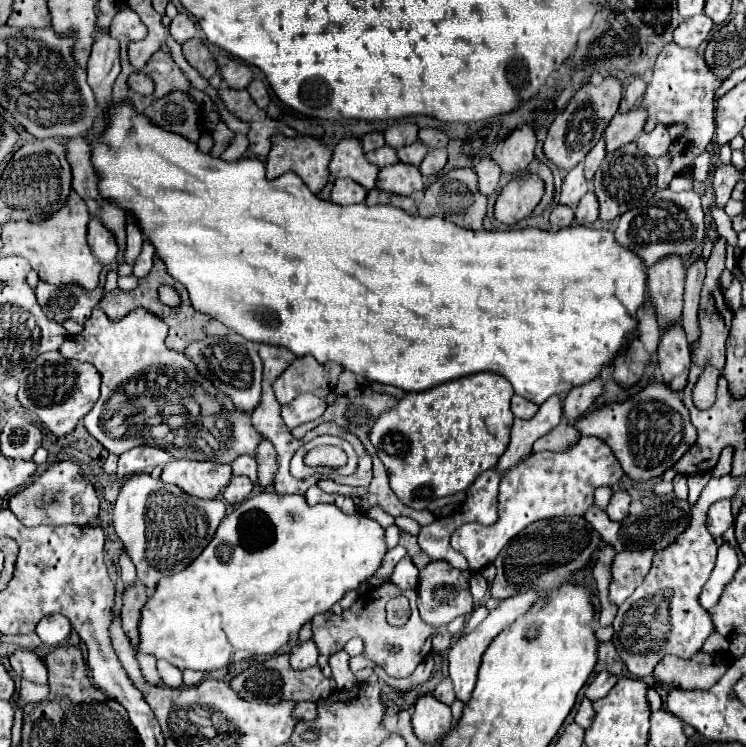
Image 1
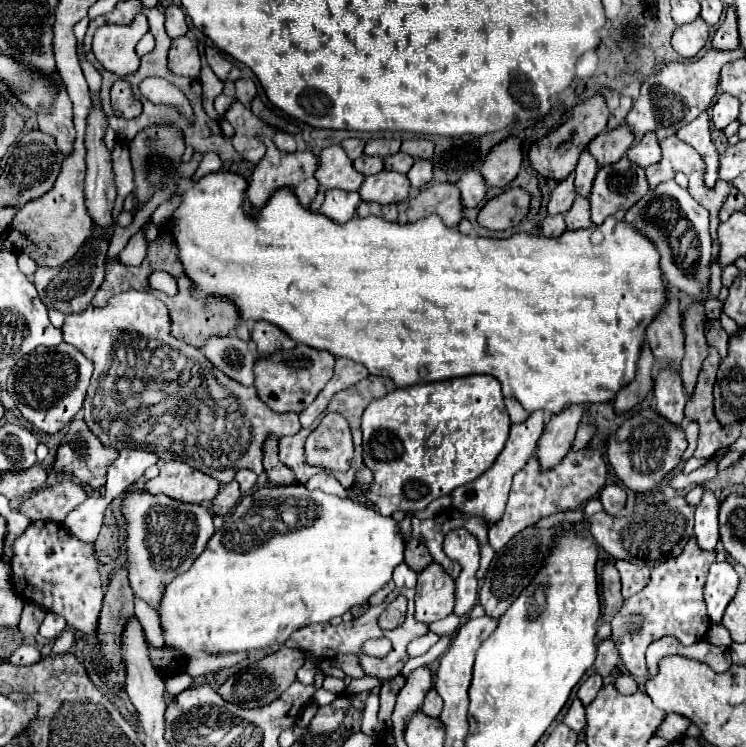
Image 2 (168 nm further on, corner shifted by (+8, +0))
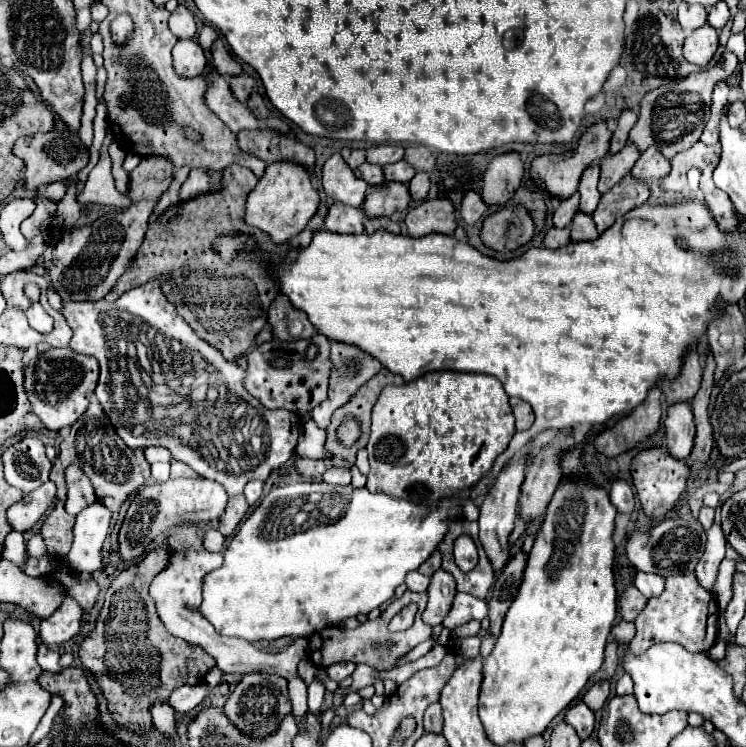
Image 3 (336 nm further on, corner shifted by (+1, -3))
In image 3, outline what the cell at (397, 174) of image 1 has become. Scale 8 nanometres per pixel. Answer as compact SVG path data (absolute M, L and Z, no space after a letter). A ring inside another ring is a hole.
M385 181L383 185L375 185L371 189L367 189L367 197L365 197L365 213L369 217L379 217L379 215L391 215L395 211L403 211L407 209L411 197L409 197L409 189L403 183L389 183Z

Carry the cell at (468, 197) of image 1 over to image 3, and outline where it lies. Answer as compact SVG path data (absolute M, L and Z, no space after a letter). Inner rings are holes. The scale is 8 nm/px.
M433 199L423 201L421 205L413 207L405 217L407 229L411 237L421 237L427 233L445 233L453 235L457 221L455 221L455 207L449 199Z

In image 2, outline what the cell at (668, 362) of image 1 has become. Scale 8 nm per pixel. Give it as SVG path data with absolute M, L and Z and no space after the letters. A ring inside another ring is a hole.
M672 368L660 370L654 378L654 396L656 396L656 412L664 416L670 424L682 426L684 422L684 406L686 406L686 392L680 382L680 374Z

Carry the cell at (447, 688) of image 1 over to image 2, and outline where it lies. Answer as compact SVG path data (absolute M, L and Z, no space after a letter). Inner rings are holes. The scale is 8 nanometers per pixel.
M432 688L426 698L424 698L424 704L420 708L426 716L432 716L432 718L438 718L440 716L440 710L442 710L442 698L438 696L438 692Z

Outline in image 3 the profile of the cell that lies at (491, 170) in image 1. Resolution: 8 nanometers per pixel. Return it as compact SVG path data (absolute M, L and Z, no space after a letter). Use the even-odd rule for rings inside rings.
M471 189L461 201L461 217L465 219L465 223L473 225L477 219L481 219L485 215L485 211L487 211L487 203L483 201L481 193Z

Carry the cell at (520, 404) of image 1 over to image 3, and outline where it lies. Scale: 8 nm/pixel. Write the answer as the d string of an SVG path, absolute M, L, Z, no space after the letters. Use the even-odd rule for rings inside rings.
M509 399L509 403L511 403L513 415L517 419L517 431L529 429L533 425L533 421L535 421L535 417L531 413L531 407L525 401L521 401L521 399Z

